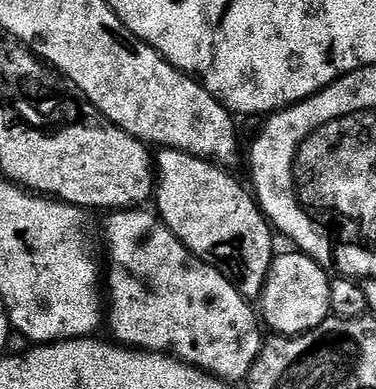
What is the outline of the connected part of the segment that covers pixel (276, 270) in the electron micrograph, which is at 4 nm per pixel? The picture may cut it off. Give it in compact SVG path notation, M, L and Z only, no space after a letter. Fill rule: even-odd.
M291 252L277 253L272 260L268 275L258 299L258 314L263 325L272 329L276 336L305 334L330 316L330 274L307 254ZM260 305L260 306L259 306Z

